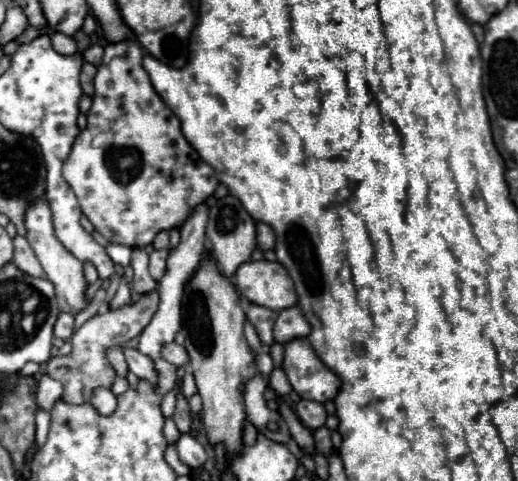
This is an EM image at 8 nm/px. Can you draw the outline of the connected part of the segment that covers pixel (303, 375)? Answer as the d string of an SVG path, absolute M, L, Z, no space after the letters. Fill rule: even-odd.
M306 337L284 343L282 369L302 399L326 403L332 401L342 387L340 379L314 355Z

